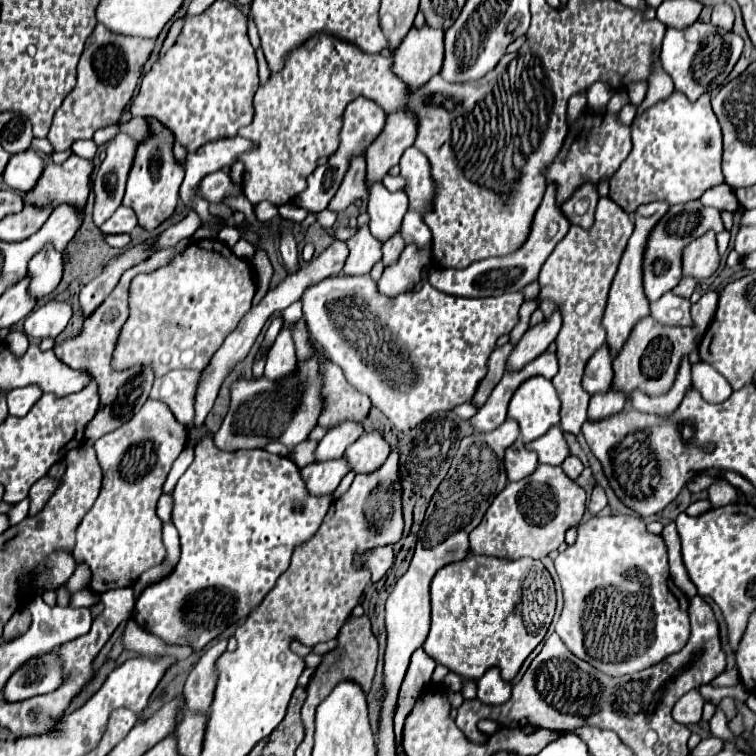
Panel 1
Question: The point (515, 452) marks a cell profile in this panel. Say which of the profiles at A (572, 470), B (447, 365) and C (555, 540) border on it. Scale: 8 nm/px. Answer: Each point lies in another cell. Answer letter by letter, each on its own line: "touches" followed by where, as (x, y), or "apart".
A: apart
B: apart
C: touches (525, 476)

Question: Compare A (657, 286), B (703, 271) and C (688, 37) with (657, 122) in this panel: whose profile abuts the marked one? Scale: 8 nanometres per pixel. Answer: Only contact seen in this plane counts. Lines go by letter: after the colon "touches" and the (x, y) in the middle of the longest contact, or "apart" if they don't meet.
A: touches (684, 202)
B: apart
C: touches (689, 98)

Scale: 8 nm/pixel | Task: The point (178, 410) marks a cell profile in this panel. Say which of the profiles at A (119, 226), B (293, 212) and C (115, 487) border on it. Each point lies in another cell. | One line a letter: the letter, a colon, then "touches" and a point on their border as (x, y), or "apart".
A: apart
B: apart
C: touches (182, 424)

